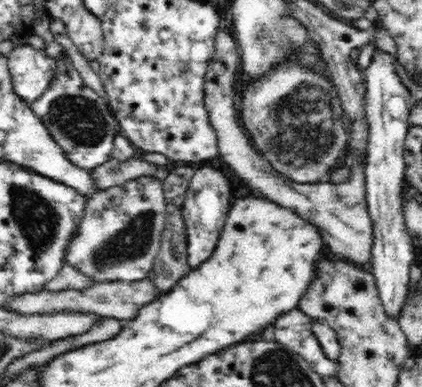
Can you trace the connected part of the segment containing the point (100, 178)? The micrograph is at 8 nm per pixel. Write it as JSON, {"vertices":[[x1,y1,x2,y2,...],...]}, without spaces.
{"vertices":[[137,155,127,161,119,159,108,159,103,165,90,170,92,185,97,192,101,192,115,184,122,184,126,181,138,179,142,176,155,176,164,180,168,177,169,171,163,171,152,163,143,159,137,159]]}

